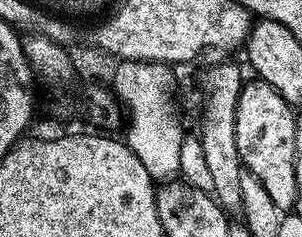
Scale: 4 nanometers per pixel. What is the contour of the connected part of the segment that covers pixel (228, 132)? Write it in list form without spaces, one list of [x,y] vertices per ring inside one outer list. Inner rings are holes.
[[[223,59],[220,65],[211,65],[203,73],[203,114],[199,117],[197,136],[201,148],[205,150],[205,160],[213,178],[213,196],[217,204],[228,215],[239,215],[243,212],[241,199],[241,175],[243,164],[237,155],[237,135],[235,134],[235,115],[237,99],[243,90],[245,76],[233,62]]]

